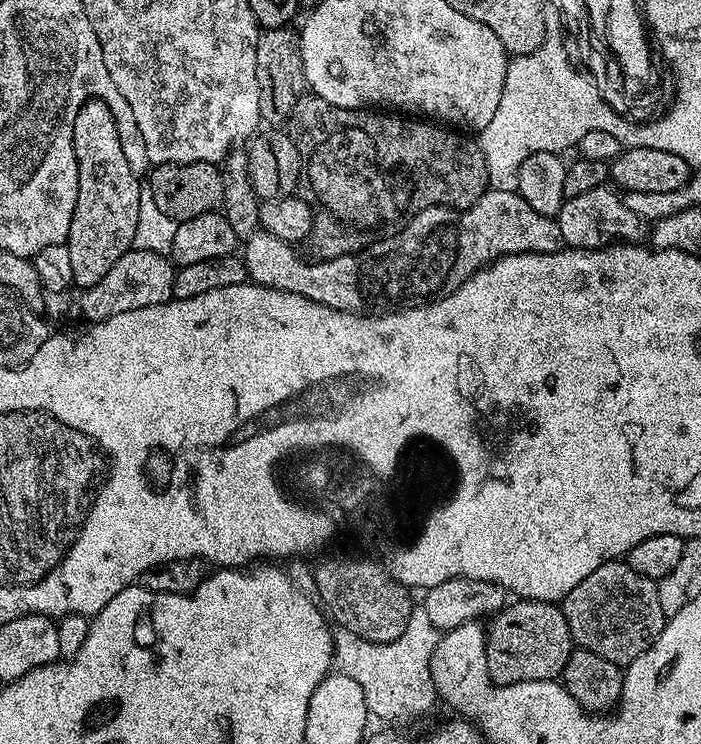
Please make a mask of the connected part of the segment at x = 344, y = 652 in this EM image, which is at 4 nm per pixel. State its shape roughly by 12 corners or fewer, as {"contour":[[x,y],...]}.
{"contour":[[413,611],[394,642],[337,627],[332,659],[373,717],[437,703],[430,660],[442,633]]}

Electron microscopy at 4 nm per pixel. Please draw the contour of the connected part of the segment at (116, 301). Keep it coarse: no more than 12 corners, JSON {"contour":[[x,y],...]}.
{"contour":[[133,247],[83,289],[88,322],[167,304],[176,268]]}

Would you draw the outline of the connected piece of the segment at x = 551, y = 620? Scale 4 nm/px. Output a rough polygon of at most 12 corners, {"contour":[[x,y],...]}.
{"contour":[[551,600],[487,621],[488,679],[559,681],[574,651]]}

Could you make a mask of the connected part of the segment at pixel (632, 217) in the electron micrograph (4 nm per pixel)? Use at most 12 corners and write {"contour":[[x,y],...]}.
{"contour":[[608,186],[567,197],[570,248],[640,242],[645,221]]}

